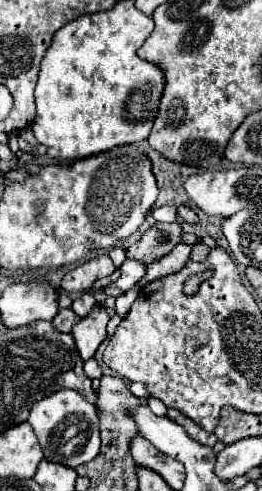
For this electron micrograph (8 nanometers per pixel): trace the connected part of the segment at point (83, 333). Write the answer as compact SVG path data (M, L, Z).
M98 307L98 309L92 309L84 319L80 319L74 329L72 329L72 335L74 335L74 341L76 341L76 347L78 347L78 353L80 357L86 361L90 359L98 345L104 341L106 337L106 325L108 325L108 313L106 313L106 307Z

